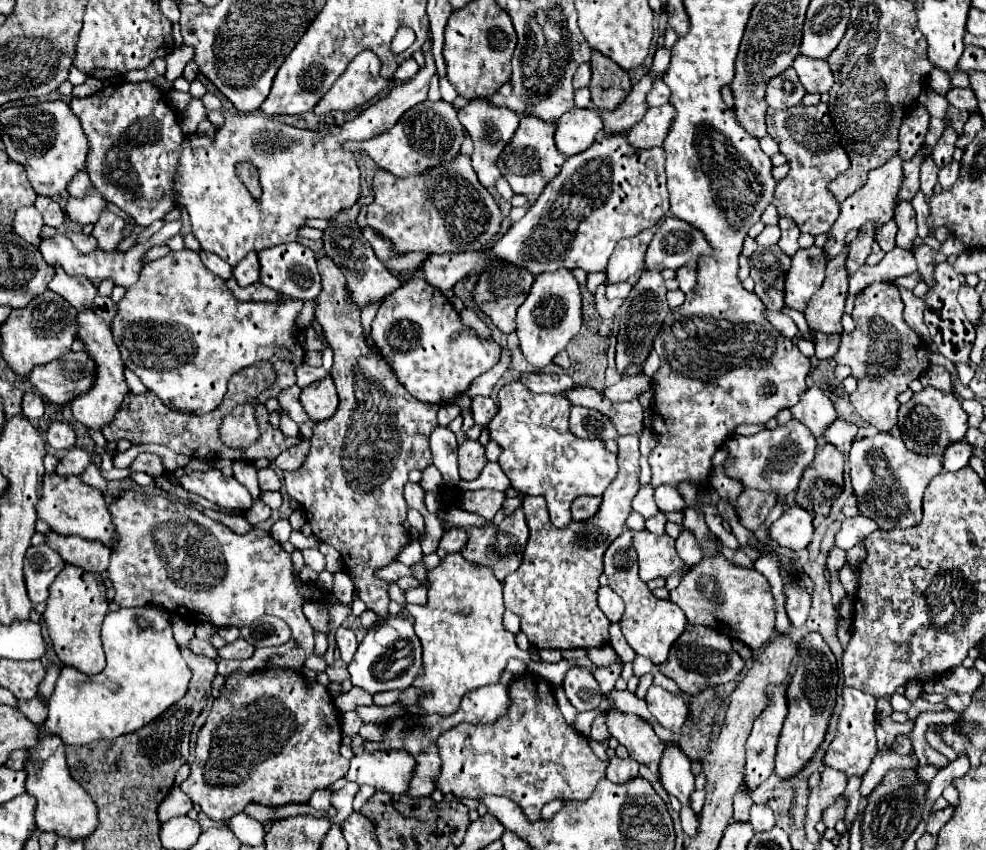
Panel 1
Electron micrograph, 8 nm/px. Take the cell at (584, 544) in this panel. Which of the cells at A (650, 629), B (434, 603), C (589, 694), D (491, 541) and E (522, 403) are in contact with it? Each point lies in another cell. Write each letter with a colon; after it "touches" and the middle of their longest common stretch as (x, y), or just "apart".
A: touches (608, 547)
B: touches (502, 596)
C: apart
D: touches (522, 556)
E: touches (616, 474)

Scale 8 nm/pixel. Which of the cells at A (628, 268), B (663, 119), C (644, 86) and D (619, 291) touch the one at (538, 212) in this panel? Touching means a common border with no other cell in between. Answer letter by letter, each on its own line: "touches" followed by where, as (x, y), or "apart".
A: touches (626, 237)
B: touches (640, 147)
C: touches (615, 131)
D: apart

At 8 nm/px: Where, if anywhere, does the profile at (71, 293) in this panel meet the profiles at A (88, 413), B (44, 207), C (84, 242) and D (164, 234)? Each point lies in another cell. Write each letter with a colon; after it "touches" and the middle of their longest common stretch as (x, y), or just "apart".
A: touches (85, 309)
B: apart
C: apart
D: touches (75, 275)

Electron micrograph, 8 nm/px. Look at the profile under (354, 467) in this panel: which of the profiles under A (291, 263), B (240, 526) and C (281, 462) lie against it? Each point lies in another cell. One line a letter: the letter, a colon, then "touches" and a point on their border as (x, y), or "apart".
A: touches (320, 278)
B: apart
C: touches (303, 461)

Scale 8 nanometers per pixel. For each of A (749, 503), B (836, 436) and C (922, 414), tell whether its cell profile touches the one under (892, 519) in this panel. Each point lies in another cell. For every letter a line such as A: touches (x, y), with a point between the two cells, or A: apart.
A: apart
B: touches (850, 445)
C: touches (919, 453)

